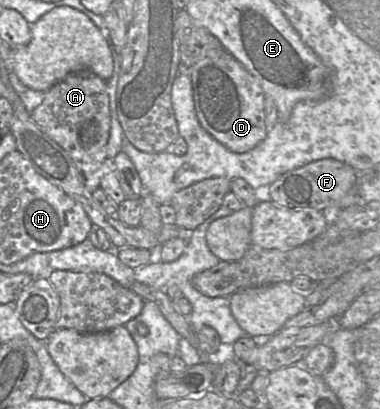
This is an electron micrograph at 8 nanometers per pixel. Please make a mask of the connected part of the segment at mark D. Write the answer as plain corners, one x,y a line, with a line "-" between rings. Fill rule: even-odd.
216,49
210,51
204,59
200,60
191,68
189,68
189,76
191,78
195,111
199,123
218,142
220,142
232,152
245,153
255,148
260,142
265,139
268,132
265,124
265,93
263,92
256,79
228,51
226,51
225,49

